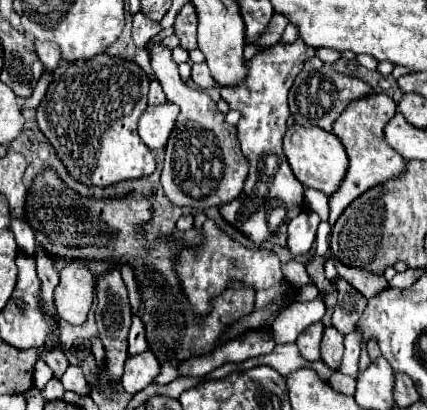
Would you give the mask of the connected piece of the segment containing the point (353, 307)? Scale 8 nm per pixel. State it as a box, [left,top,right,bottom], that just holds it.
[332,279,366,335]

